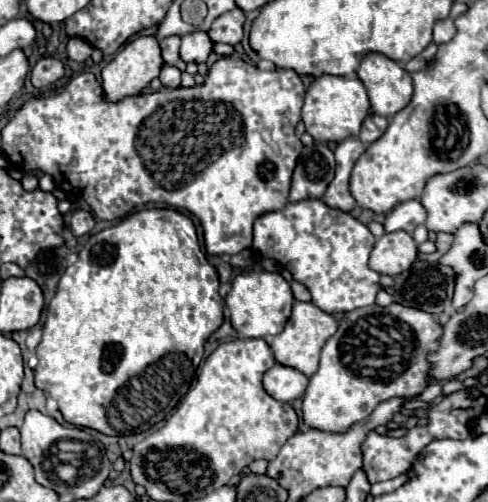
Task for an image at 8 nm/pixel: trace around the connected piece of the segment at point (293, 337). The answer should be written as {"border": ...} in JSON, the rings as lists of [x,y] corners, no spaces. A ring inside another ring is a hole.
{"border":[[[295,302],[291,318],[287,320],[285,328],[275,336],[271,350],[275,354],[275,360],[283,366],[295,368],[303,372],[305,376],[313,376],[319,366],[319,354],[323,344],[337,332],[337,322],[331,314],[319,310],[313,302]]]}

